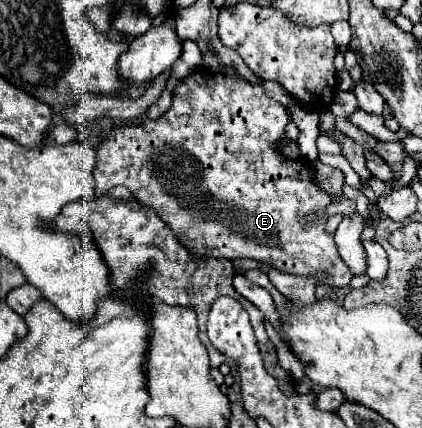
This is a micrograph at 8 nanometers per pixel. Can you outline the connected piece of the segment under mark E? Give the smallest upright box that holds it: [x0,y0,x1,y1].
[94,71,352,291]

